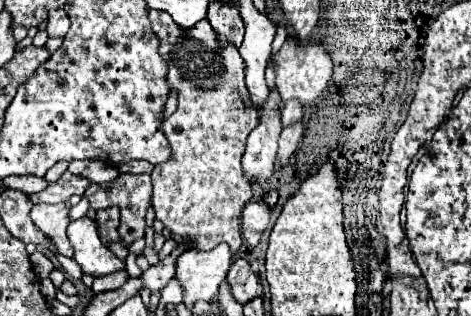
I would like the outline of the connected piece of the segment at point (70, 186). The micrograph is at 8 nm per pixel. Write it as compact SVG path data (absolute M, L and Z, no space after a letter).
M64 172L56 182L52 182L46 190L38 192L38 194L30 194L30 200L34 204L38 202L68 202L68 198L72 194L78 194L82 196L84 190L90 186L90 180L84 178L84 176L74 176L70 172Z

